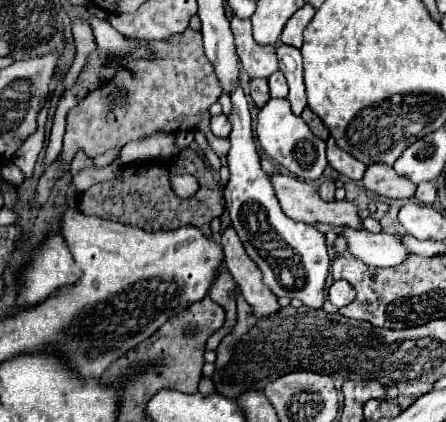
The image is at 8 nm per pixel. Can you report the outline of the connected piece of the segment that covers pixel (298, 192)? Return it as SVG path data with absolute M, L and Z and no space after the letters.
M273 175L273 187L275 187L275 193L277 193L277 199L285 211L287 217L291 217L293 221L303 221L307 225L317 225L317 223L325 223L325 225L331 225L331 227L349 227L349 229L363 229L363 223L361 223L361 217L359 217L359 211L353 203L349 201L333 201L333 203L327 203L319 197L319 191L311 185L311 183L305 183L305 181L299 181L295 177L289 177L289 175Z

